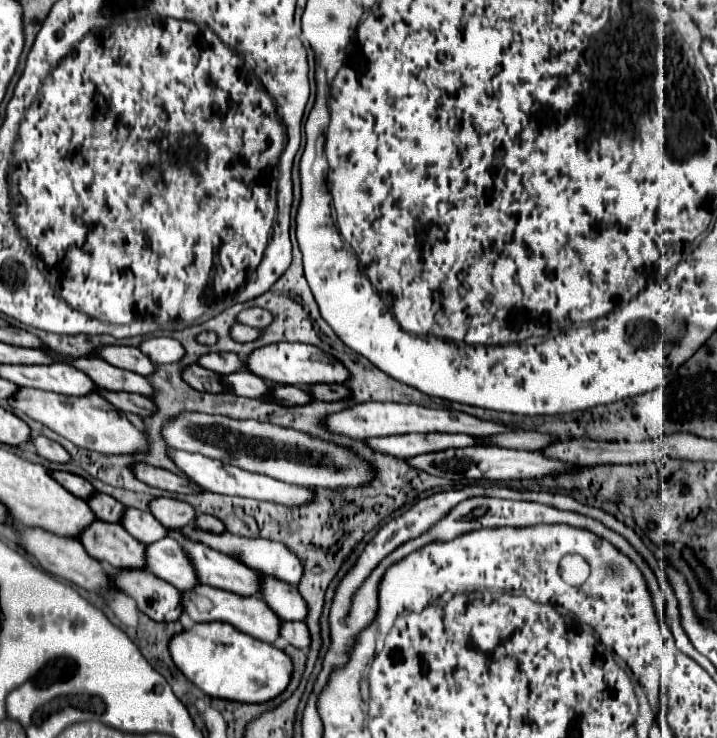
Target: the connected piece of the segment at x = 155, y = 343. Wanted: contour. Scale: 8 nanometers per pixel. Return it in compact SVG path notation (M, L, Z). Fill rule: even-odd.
M153 337L153 339L147 339L139 349L147 357L151 357L151 361L155 361L155 365L177 363L185 355L183 345L177 339L171 339L171 337Z

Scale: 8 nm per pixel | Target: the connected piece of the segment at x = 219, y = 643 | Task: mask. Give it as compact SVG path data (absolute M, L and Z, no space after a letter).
M223 621L195 623L191 631L175 635L169 641L169 649L183 675L209 697L265 703L281 695L293 675L293 661L285 651L249 637L247 633L239 633L239 629Z

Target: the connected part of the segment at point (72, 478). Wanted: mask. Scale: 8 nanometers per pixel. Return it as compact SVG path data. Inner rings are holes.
M55 471L53 477L59 479L59 483L65 485L67 491L71 491L73 495L77 495L77 497L81 497L81 499L89 499L89 497L95 495L95 487L93 487L87 479L79 477L79 475L65 473L65 471Z

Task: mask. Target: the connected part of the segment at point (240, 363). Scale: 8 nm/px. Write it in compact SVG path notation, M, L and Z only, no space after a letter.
M207 353L199 359L199 365L221 375L229 375L245 369L245 361L235 353Z

